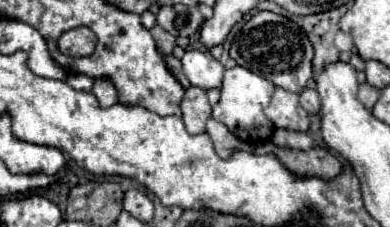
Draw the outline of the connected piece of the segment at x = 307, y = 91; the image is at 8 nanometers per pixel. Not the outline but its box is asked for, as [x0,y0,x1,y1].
[299,87,321,115]

